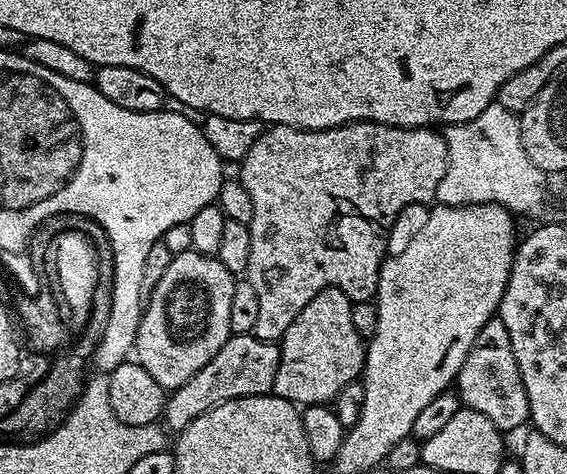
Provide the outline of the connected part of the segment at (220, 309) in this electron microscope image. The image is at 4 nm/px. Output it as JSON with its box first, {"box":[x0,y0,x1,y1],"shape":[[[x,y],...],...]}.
{"box":[134,250,234,389],"shape":[[[194,250],[183,251],[172,257],[170,265],[166,265],[166,273],[162,273],[162,281],[151,288],[144,305],[144,316],[138,325],[136,345],[134,348],[135,362],[141,363],[165,389],[175,389],[186,385],[222,345],[226,345],[230,329],[230,297],[234,277],[220,264],[220,260],[210,255],[200,255]]]}

